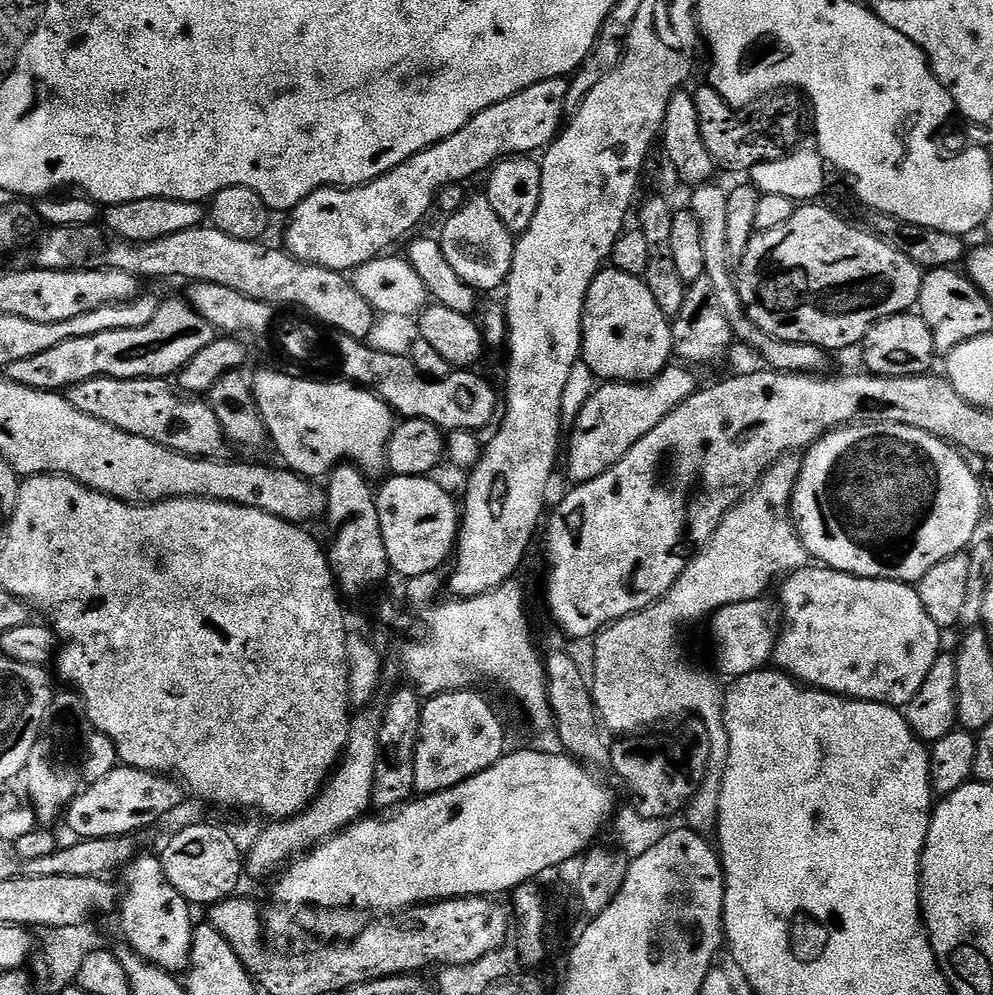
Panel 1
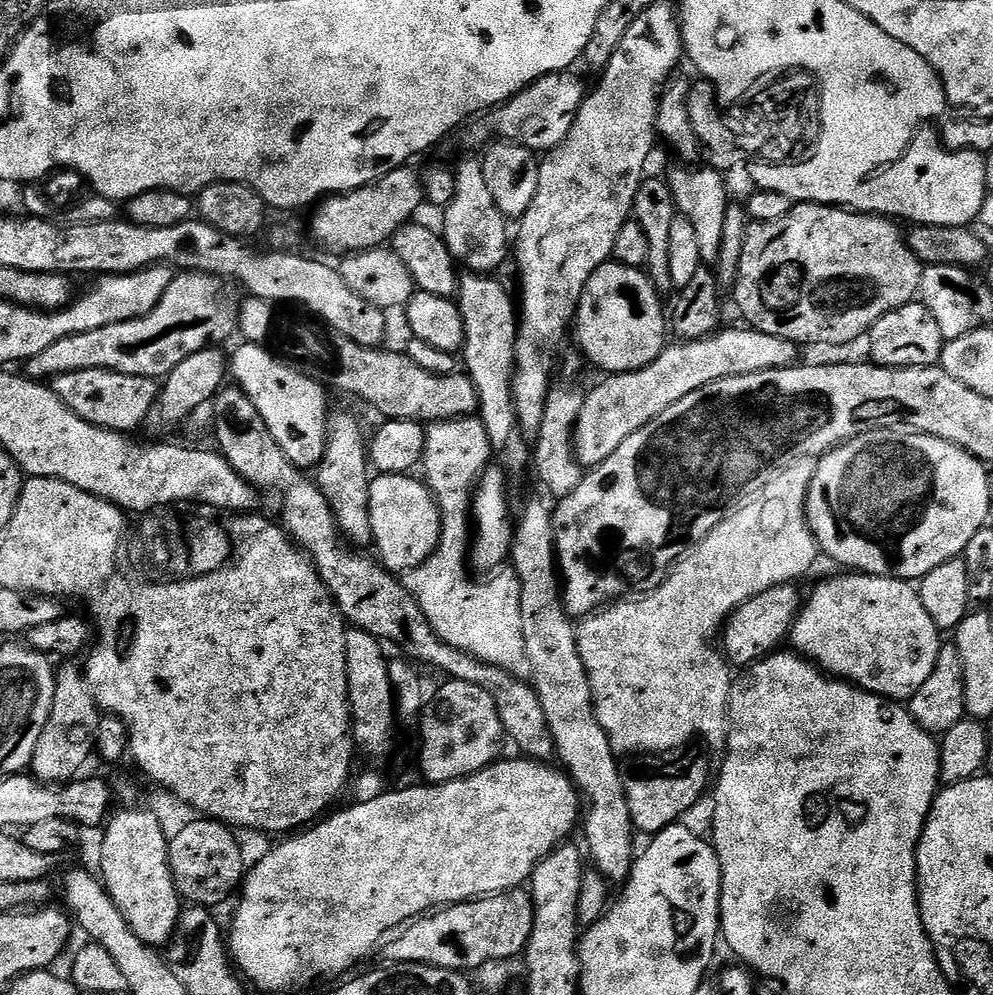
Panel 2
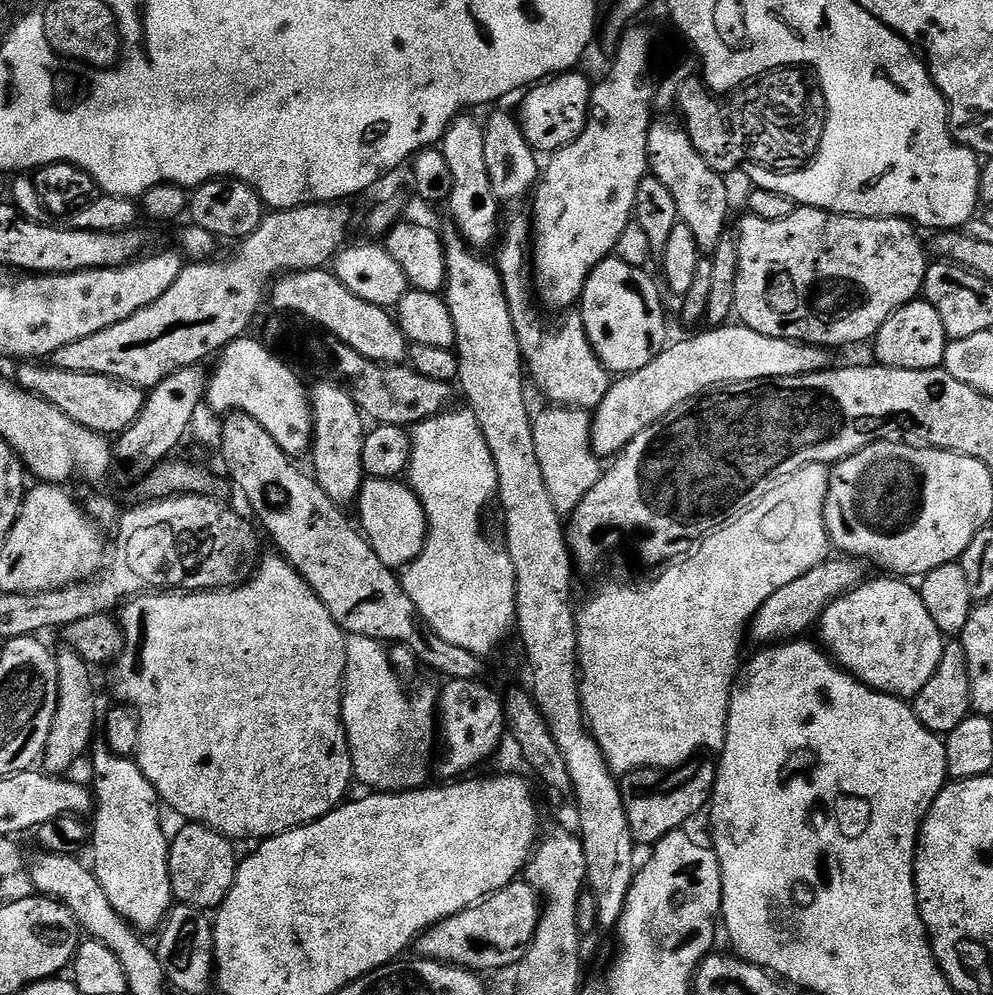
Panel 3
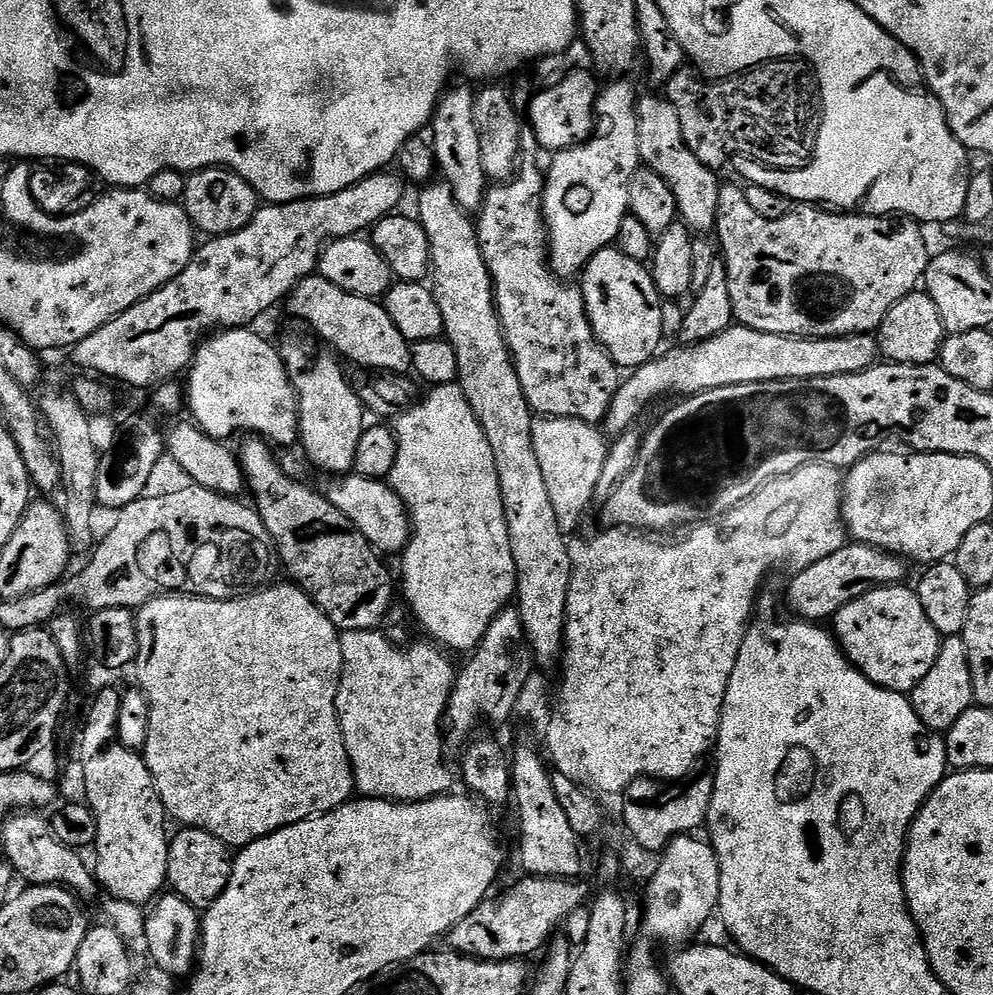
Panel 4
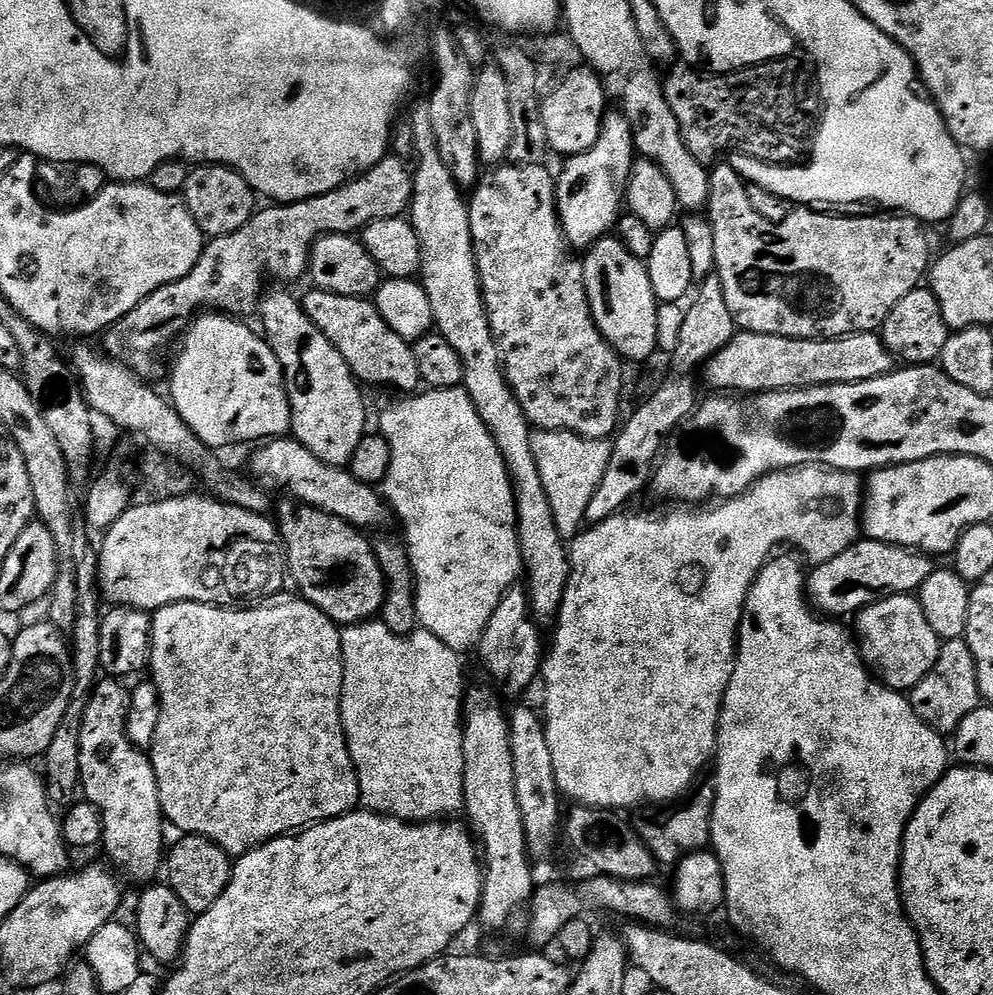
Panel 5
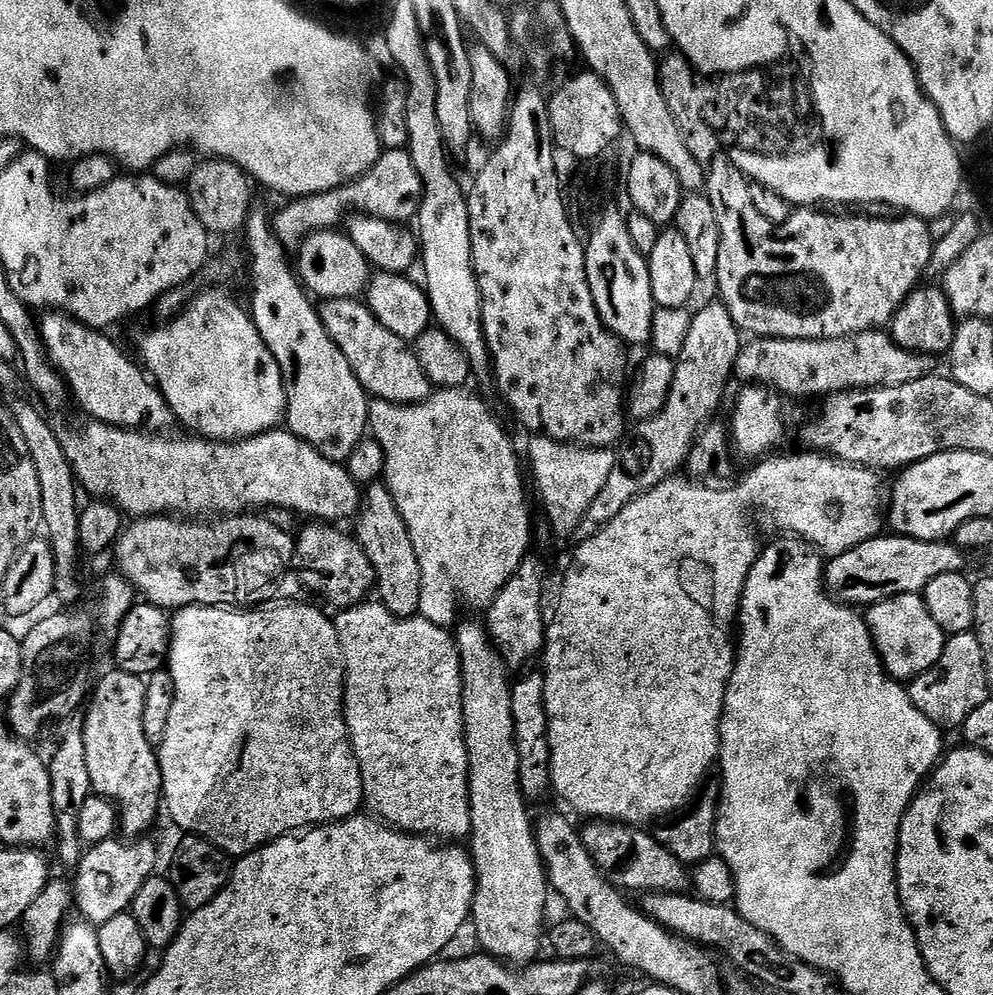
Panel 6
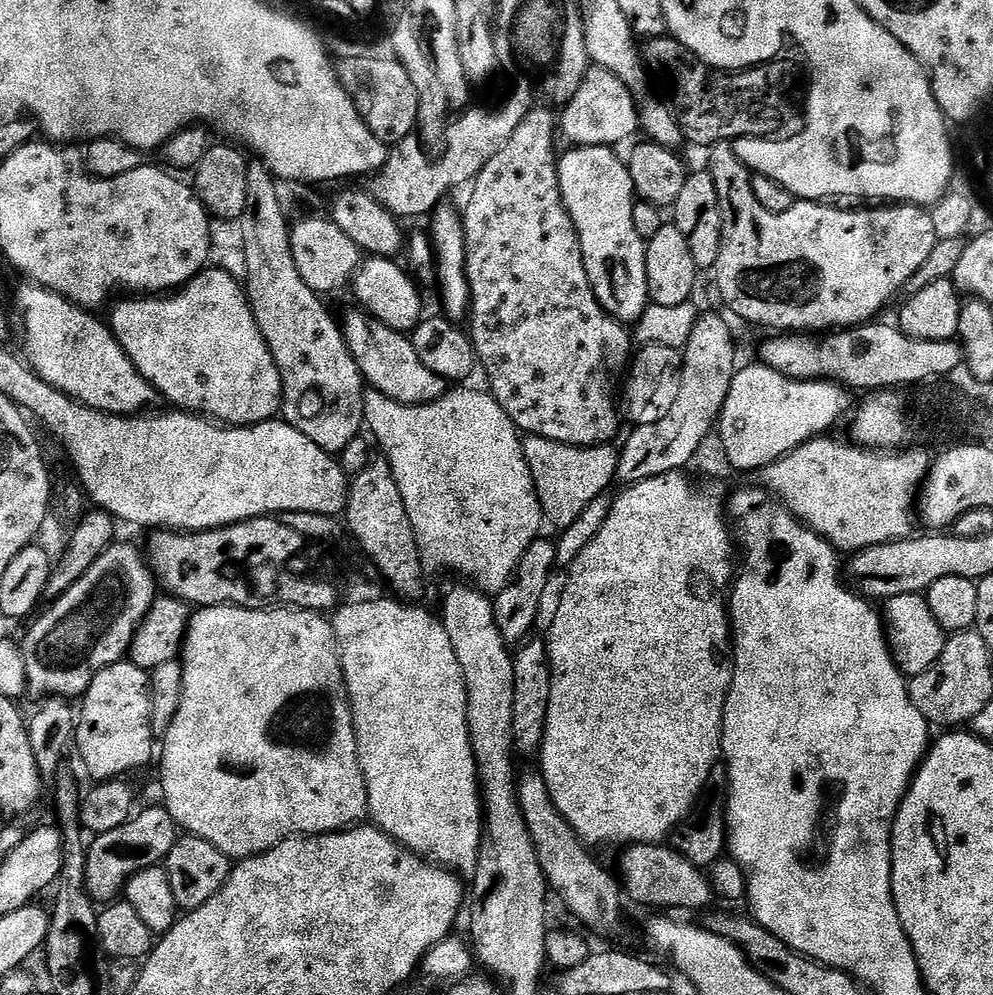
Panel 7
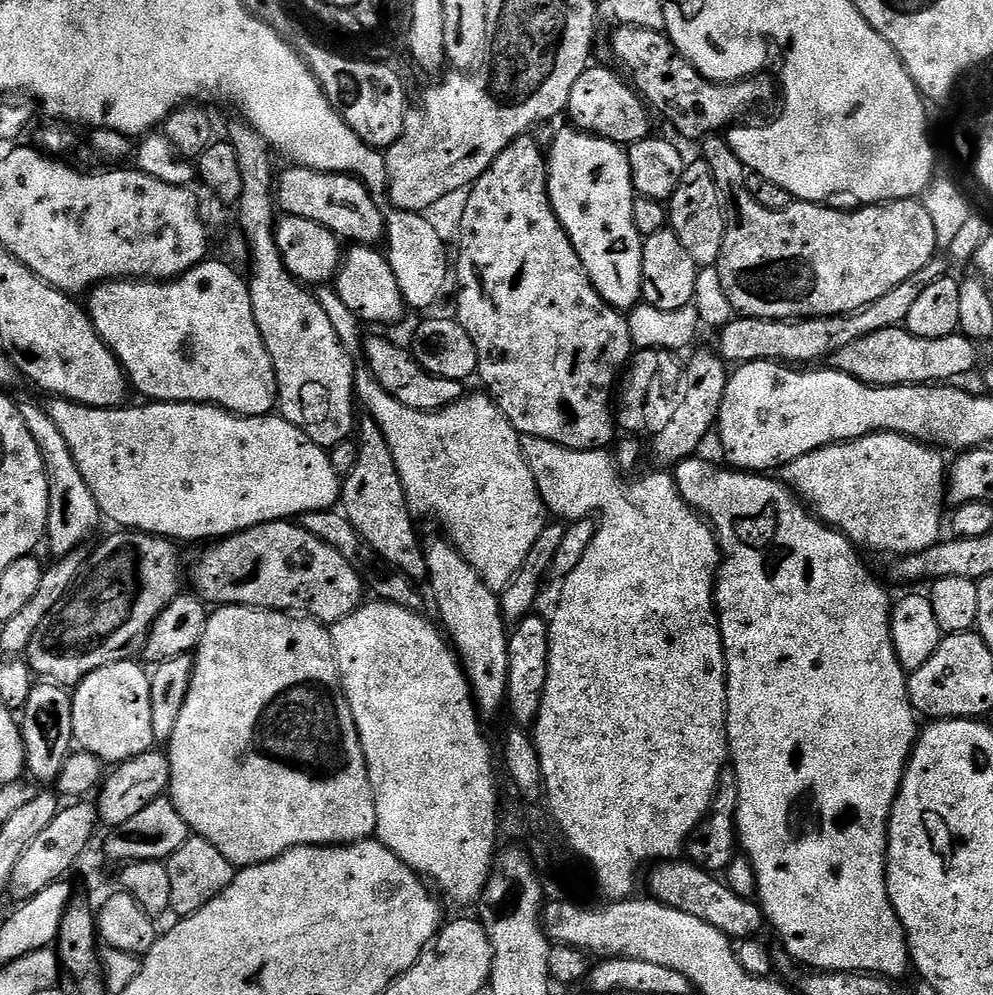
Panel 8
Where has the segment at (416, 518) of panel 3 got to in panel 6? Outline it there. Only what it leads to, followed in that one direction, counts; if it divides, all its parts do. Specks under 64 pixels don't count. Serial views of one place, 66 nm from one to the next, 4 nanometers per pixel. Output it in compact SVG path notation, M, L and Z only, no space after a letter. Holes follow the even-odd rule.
M68 420L55 421L52 424L54 434L70 462L72 472L76 476L76 483L81 489L84 488L92 498L99 498L109 502L114 502L121 513L127 514L132 518L142 516L154 516L157 514L204 514L200 512L212 512L216 514L244 514L249 510L267 510L269 508L289 508L304 518L311 518L316 522L340 522L343 516L349 518L355 517L360 510L360 501L362 499L361 485L350 478L347 467L344 464L336 464L332 460L327 460L318 450L314 450L306 441L300 440L297 436L287 430L273 430L263 432L261 436L252 436L249 440L237 440L235 442L217 442L197 438L192 434L183 434L184 436L168 436L172 434L153 434L148 430L129 430L127 428L115 428L113 424L102 424L99 422L84 422L77 428L72 428Z

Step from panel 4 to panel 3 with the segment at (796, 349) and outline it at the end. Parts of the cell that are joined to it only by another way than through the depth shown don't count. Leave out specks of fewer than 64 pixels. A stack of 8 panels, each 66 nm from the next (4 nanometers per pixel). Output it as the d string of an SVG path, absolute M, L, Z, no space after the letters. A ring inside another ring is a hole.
M732 322L727 326L716 326L712 332L700 332L689 340L680 340L677 344L669 343L663 352L659 352L642 370L634 370L619 378L613 379L606 398L591 413L592 433L588 439L595 456L615 458L624 451L631 440L642 430L646 430L654 422L658 422L670 410L674 410L682 402L695 396L701 396L710 388L719 388L721 384L737 384L751 380L773 380L787 376L805 376L811 372L822 372L829 367L829 353L814 344L801 344L799 340L783 340L770 338L766 334L758 334L754 330Z

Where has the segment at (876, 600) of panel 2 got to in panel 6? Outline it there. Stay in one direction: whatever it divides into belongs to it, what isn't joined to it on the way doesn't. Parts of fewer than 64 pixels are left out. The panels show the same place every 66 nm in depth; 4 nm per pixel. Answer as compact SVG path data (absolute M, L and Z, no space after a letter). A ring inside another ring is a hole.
M902 594L878 602L867 609L866 619L872 640L876 644L881 660L884 662L884 670L893 680L911 682L926 670L930 670L930 666L934 666L934 662L938 662L938 658L942 658L946 633L938 626L938 622L934 622L934 618L930 618L930 610L926 610L923 595Z

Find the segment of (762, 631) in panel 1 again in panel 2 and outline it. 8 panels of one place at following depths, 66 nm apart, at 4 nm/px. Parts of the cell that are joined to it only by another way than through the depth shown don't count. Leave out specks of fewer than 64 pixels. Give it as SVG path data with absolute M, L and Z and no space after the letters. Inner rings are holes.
M790 583L766 590L750 598L750 602L729 616L722 629L722 651L729 665L751 666L757 660L773 655L783 645L780 643L789 639L794 622L802 611L802 596L800 600L800 592L796 587L795 583Z

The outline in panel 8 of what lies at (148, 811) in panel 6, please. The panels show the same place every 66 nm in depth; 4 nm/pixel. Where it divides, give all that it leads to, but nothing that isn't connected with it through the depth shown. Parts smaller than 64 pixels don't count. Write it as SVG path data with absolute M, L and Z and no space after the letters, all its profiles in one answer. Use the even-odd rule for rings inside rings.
M130 659L102 666L86 674L71 693L75 747L97 756L108 766L151 752L157 743L150 715L152 678L143 663L136 663L135 659Z

